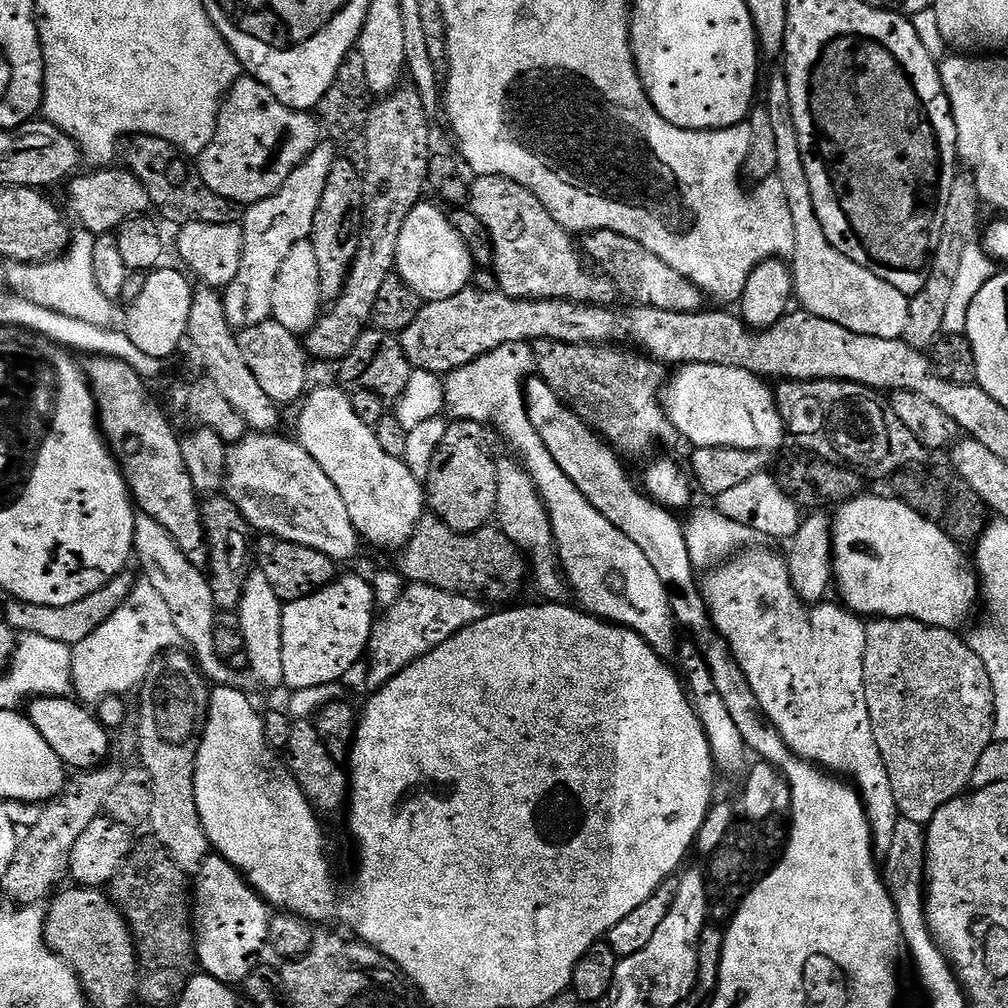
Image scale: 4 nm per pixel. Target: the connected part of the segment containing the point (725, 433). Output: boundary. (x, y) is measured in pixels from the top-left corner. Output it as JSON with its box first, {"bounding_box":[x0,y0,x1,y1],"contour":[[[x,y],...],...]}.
{"bounding_box":[662,364,786,453],"contour":[[[685,364],[675,369],[676,377],[671,377],[670,383],[663,389],[662,403],[664,413],[668,415],[668,421],[673,429],[676,428],[689,440],[692,448],[709,448],[710,446],[726,446],[727,448],[741,448],[742,450],[762,450],[763,452],[775,453],[775,448],[780,448],[786,441],[784,423],[780,417],[780,412],[776,408],[776,398],[771,387],[767,388],[765,381],[759,376],[750,374],[750,370],[742,370],[734,366],[714,366],[713,364]]]}

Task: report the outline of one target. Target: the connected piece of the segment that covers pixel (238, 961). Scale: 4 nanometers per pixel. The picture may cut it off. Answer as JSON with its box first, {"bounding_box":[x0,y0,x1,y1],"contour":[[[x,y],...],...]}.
{"bounding_box":[191,854,269,985],"contour":[[[209,854],[194,873],[194,907],[191,914],[199,967],[226,985],[239,985],[254,971],[252,959],[260,951],[265,951],[269,905],[261,900],[233,864]]]}

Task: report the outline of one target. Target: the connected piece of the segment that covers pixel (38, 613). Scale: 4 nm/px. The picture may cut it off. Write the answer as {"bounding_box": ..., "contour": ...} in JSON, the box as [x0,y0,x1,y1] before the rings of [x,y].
{"bounding_box":[2,570,134,646],"contour":[[[128,570],[121,572],[110,582],[106,582],[102,590],[94,590],[94,594],[78,598],[78,602],[70,602],[70,606],[38,606],[28,604],[25,600],[9,599],[9,604],[2,612],[3,619],[8,621],[13,633],[40,634],[42,638],[50,638],[53,642],[75,646],[90,638],[90,634],[94,634],[94,630],[98,630],[98,626],[102,626],[102,622],[106,622],[106,618],[110,618],[110,614],[114,614],[114,610],[128,597],[134,583],[134,576],[130,573]]]}

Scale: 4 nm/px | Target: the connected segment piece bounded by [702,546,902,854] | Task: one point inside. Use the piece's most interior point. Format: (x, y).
(806, 665)

